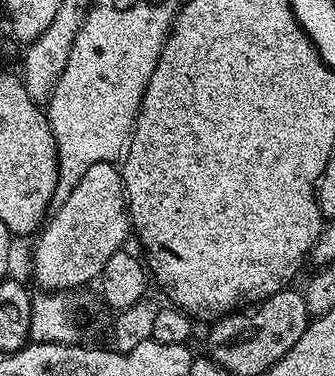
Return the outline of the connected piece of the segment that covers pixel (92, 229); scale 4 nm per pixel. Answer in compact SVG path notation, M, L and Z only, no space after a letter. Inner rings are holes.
M113 162L89 167L88 173L73 188L69 198L56 207L38 235L39 242L35 246L35 280L40 284L38 287L48 291L66 291L96 281L105 263L124 247L123 242L130 234L130 213L127 210L120 169Z

